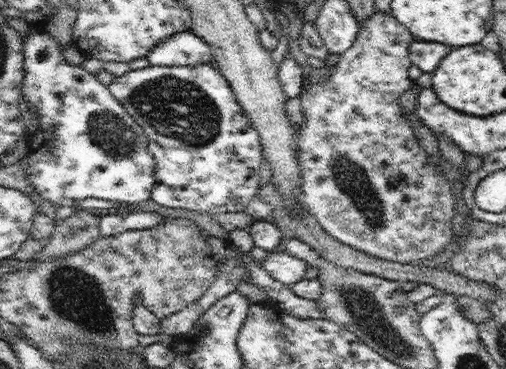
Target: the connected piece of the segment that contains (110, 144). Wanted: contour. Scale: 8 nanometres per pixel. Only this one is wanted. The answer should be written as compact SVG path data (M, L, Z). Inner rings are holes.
M49 17L45 18L43 22L32 23L30 31L23 31L22 42L23 42L23 57L25 61L23 64L23 71L25 71L25 76L23 76L23 84L21 84L21 93L23 93L23 99L27 101L28 105L35 107L39 111L39 118L37 118L37 126L34 131L35 134L28 137L28 152L24 155L21 163L27 167L27 181L33 185L33 191L37 191L37 197L41 199L46 199L57 207L76 207L81 205L83 199L87 197L97 197L99 199L108 199L109 201L117 201L123 204L133 204L133 203L143 203L143 201L149 201L152 199L152 189L153 184L155 184L155 159L149 153L147 146L149 141L147 141L147 135L140 125L135 123L135 119L131 117L127 110L113 97L113 94L109 91L108 86L99 82L99 79L95 74L88 73L83 67L77 65L69 64L63 57L62 46L57 41L55 37L47 31L47 23Z

